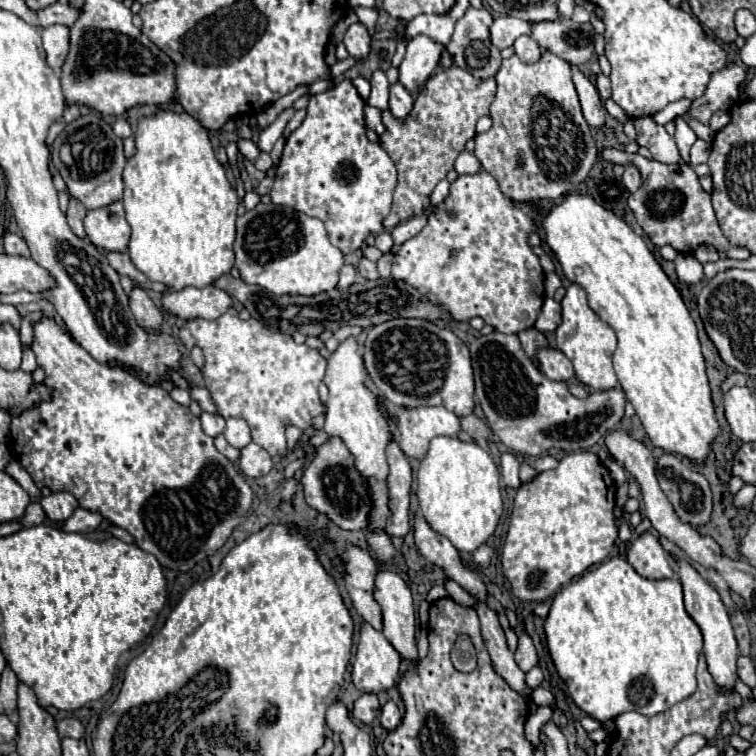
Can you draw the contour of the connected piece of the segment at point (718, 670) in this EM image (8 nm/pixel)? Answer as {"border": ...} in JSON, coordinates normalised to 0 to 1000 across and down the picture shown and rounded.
{"border":[[[889,734],[889,742],[894,747],[897,769],[902,771],[902,779],[905,779],[905,803],[907,803],[907,811],[918,819],[918,824],[926,829],[929,843],[931,843],[931,866],[934,866],[934,874],[937,874],[937,888],[939,888],[939,893],[947,898],[947,903],[955,911],[971,911],[971,901],[976,898],[974,896],[976,853],[974,853],[974,845],[971,845],[971,835],[968,835],[963,811],[960,811],[960,803],[958,803],[952,787],[947,784],[947,779],[939,776],[923,761],[923,755],[913,745],[899,742],[892,734]]]}

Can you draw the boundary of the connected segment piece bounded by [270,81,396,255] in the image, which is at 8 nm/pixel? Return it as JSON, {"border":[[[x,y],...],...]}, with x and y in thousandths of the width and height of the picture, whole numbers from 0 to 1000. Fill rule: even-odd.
{"border":[[[452,107],[410,128],[405,157],[378,184],[357,261],[362,271],[378,271],[429,292],[437,321],[460,337],[489,311],[508,306],[505,290],[516,282],[521,247],[519,210],[484,181],[481,131],[466,107]]]}

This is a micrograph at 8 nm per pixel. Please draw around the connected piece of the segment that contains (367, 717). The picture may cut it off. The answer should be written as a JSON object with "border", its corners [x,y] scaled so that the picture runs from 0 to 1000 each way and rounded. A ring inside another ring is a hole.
{"border":[[[481,917],[468,930],[468,938],[466,938],[468,951],[474,951],[479,956],[492,956],[500,943],[503,943],[503,930],[500,930],[500,922],[495,917]]]}

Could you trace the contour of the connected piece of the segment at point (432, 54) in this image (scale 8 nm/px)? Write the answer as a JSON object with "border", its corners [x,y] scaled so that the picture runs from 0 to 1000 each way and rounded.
{"border":[[[561,46],[548,49],[537,60],[534,81],[526,89],[526,107],[537,115],[537,120],[550,128],[550,123],[558,118],[558,112],[571,102],[571,97],[579,91],[585,60],[569,54]]]}

